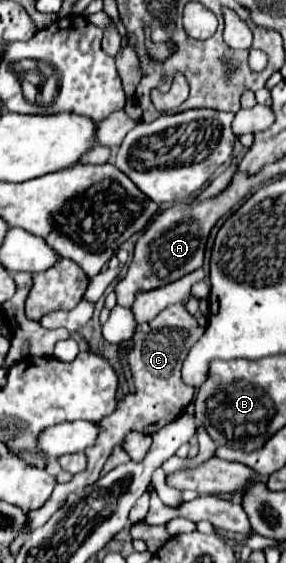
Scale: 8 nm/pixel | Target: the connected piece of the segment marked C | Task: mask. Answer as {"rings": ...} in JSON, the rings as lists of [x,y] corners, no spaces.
{"rings":[[[183,302],[171,304],[167,306],[161,314],[157,314],[151,322],[139,324],[133,332],[133,348],[127,352],[127,364],[131,368],[133,374],[133,382],[135,382],[135,392],[127,394],[125,400],[119,400],[115,406],[115,412],[101,418],[97,422],[99,426],[99,436],[95,440],[93,446],[89,446],[85,450],[87,456],[87,468],[81,470],[79,474],[73,476],[71,482],[67,484],[57,484],[51,498],[35,512],[29,514],[29,526],[31,532],[39,526],[43,526],[63,504],[69,492],[75,492],[77,488],[85,488],[93,482],[97,482],[99,472],[105,464],[105,460],[109,458],[113,446],[123,444],[123,438],[127,432],[131,430],[139,430],[145,434],[153,434],[157,430],[161,430],[165,424],[173,422],[177,416],[183,414],[183,410],[187,408],[187,404],[193,400],[195,390],[189,388],[183,380],[181,380],[181,364],[185,358],[185,352],[197,342],[197,338],[203,334],[205,330],[197,324],[197,320],[187,312]]]}

